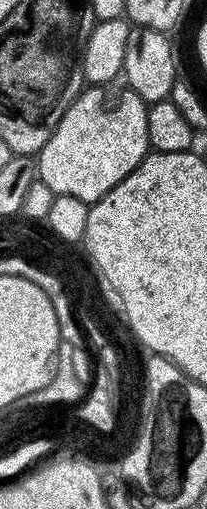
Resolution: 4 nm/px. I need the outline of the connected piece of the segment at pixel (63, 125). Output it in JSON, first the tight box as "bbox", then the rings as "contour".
{"bbox":[36,84,150,204],"contour":[[[94,84],[89,88],[83,89],[82,93],[78,95],[78,99],[64,112],[60,124],[56,124],[56,128],[52,132],[48,144],[44,144],[44,148],[38,151],[36,155],[37,177],[41,179],[54,194],[76,196],[76,200],[84,200],[87,204],[99,202],[105,194],[112,192],[112,188],[116,188],[116,184],[120,184],[120,180],[124,180],[128,177],[128,175],[146,158],[150,150],[150,141],[148,140],[148,116],[146,115],[147,103],[143,102],[140,96],[136,96],[128,88],[121,88],[122,90],[110,89],[114,88],[107,88],[102,84]]]}

